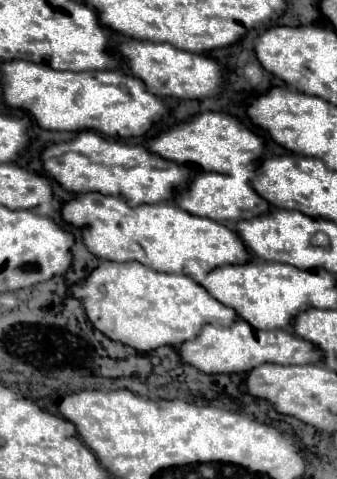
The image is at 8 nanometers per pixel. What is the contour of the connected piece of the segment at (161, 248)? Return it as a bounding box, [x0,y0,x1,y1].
[61,192,251,278]

